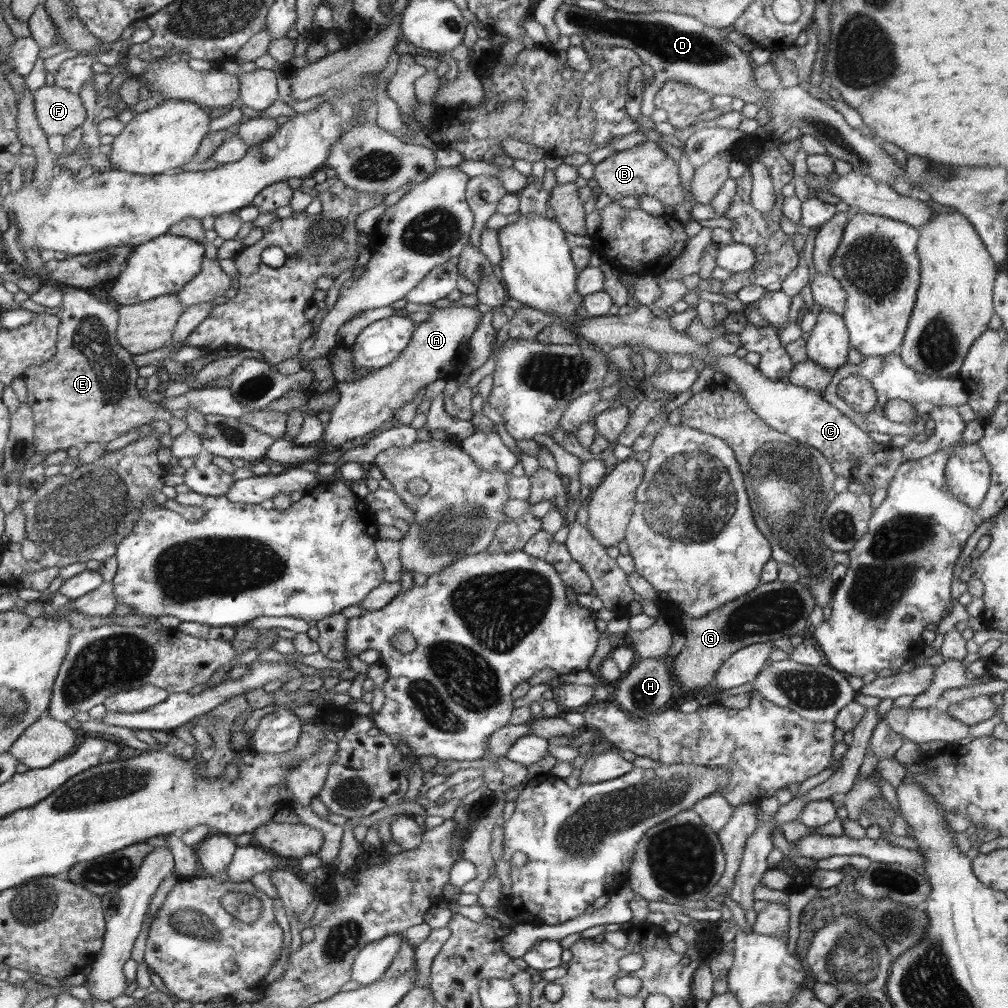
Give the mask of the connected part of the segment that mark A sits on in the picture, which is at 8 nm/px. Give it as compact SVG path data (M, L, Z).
M476 306L436 309L428 320L418 324L413 340L387 367L373 370L357 381L336 381L340 398L331 410L330 421L324 426L322 438L316 442L321 448L340 449L348 440L364 436L376 430L385 420L394 417L395 410L410 402L427 384L444 377L455 378L464 368L468 354L468 342L478 328L483 314Z

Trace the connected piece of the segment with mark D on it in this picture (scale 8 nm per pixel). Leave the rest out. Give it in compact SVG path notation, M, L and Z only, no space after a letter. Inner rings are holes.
M561 4L554 15L554 23L560 35L579 36L604 48L628 48L638 57L639 63L654 69L654 82L643 90L641 113L650 116L656 105L656 94L668 81L677 81L700 91L712 94L727 94L741 98L745 103L756 104L766 110L767 96L758 91L746 91L755 82L754 64L750 54L740 50L736 44L726 39L724 30L706 26L692 16L674 12L650 12L634 14L604 6L600 12L582 9L580 6Z

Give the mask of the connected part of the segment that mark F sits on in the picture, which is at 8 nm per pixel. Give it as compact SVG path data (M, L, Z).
M54 84L32 92L35 113L47 136L70 134L86 120L86 110L78 93L58 88Z

